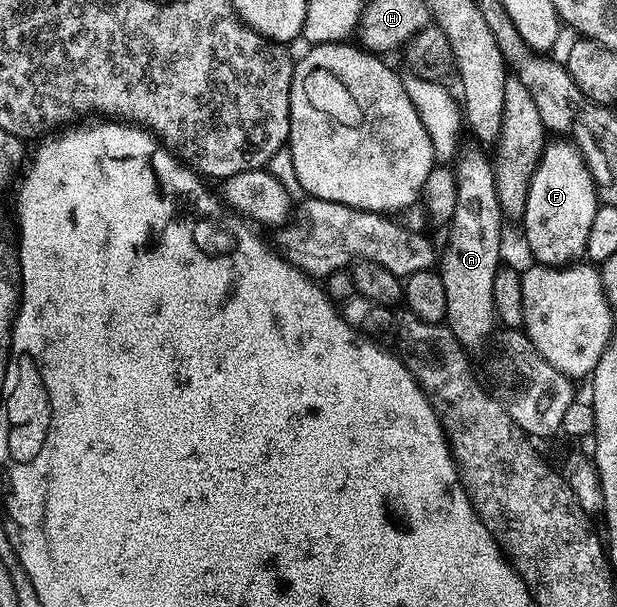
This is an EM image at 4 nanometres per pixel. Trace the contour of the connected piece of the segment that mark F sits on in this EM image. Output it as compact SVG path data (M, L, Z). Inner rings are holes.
M557 142L561 144L546 143L545 153L541 156L541 162L537 172L532 178L527 206L523 217L523 235L530 244L534 261L546 266L569 266L580 261L585 256L587 246L587 234L591 231L591 222L595 218L595 210L599 206L597 187L593 185L593 179L585 160L576 144L572 142Z

